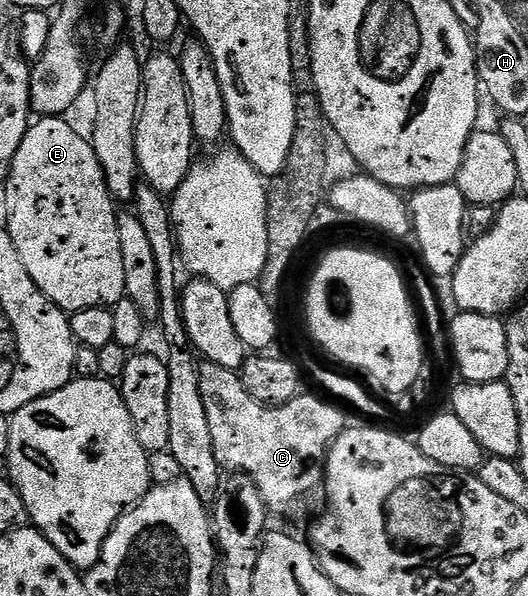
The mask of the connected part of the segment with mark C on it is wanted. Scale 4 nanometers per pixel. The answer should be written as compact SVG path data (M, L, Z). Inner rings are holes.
M207 361L199 364L202 399L209 417L210 432L213 437L217 461L225 472L236 471L241 476L253 479L260 486L264 504L273 516L296 519L312 507L312 498L321 494L326 483L326 460L328 448L344 431L344 415L332 403L319 399L316 395L305 393L282 407L270 407L259 403L247 389L244 380L237 372L226 369L217 363Z

